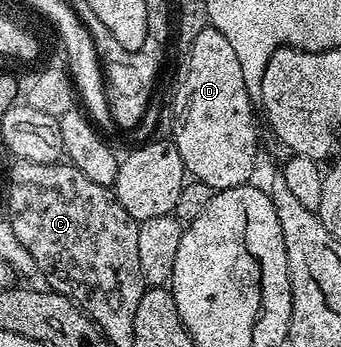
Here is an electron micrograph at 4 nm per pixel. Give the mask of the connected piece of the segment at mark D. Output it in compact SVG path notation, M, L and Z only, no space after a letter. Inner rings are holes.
M212 27L204 28L200 31L200 35L196 35L196 39L192 39L192 43L185 50L186 62L182 65L182 74L178 77L178 90L174 93L174 134L172 140L176 151L180 151L180 159L184 163L187 174L193 180L200 183L208 183L208 187L212 190L231 189L237 185L247 184L251 180L250 177L254 173L254 164L258 161L258 129L254 126L254 109L250 93L244 87L244 74L240 71L240 59L236 59L236 51L232 51L232 43L228 43L228 39L224 39L224 35L220 35L220 31L216 31Z

